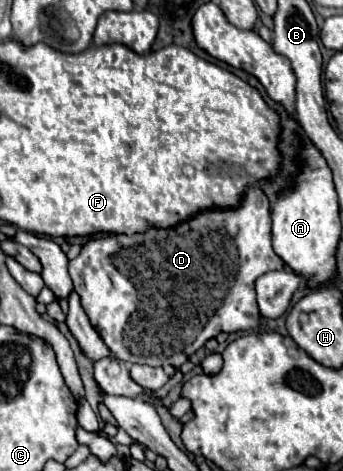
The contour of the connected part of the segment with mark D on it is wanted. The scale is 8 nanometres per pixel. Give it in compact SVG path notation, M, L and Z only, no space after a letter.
M249 187L245 191L245 197L241 201L239 209L225 209L225 211L203 211L197 217L173 227L173 229L149 229L143 235L109 235L103 239L93 239L83 245L77 259L69 261L69 275L73 279L73 287L81 297L81 305L99 333L99 337L105 341L105 345L111 349L111 353L123 361L131 363L143 363L153 367L181 367L201 345L205 345L207 339L217 337L221 331L233 333L233 331L247 331L255 329L259 325L259 309L255 301L255 279L267 271L283 269L283 261L275 255L271 247L271 211L269 201L265 193L259 187Z

